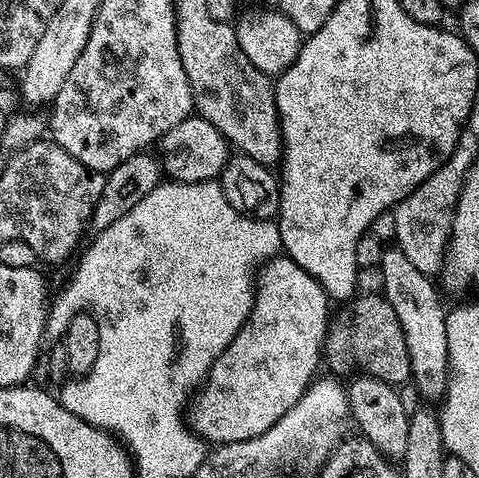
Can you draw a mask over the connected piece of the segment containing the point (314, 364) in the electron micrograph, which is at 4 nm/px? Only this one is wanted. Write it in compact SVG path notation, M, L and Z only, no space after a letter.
M285 254L270 257L256 273L254 305L244 322L244 326L240 326L236 338L232 338L232 342L224 350L224 354L220 354L220 358L216 358L216 362L210 368L210 372L206 376L204 383L195 391L192 399L189 401L188 407L185 409L184 415L187 424L190 426L190 431L196 433L201 440L217 446L220 444L231 444L232 442L244 442L248 438L256 438L260 434L264 434L264 430L276 426L276 422L280 422L280 418L284 418L284 414L288 414L288 410L292 410L292 406L296 406L298 399L306 393L306 389L310 387L312 381L315 379L316 373L314 371L317 370L318 364L320 368L320 361L324 356L328 321L331 319L331 317L329 318L329 306L331 307L328 303L326 292L320 286L320 282L308 274L308 270L296 266L296 262Z

